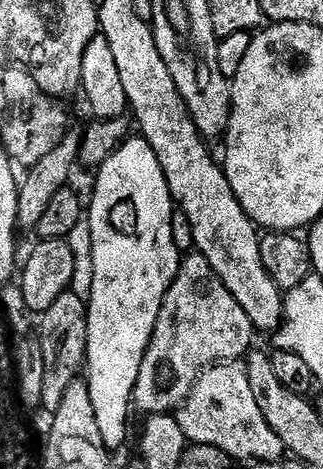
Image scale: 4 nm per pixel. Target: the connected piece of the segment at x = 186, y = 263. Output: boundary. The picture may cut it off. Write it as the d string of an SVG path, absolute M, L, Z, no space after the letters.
M187 255L179 263L176 278L160 306L156 330L134 387L133 407L146 416L173 413L185 405L194 383L207 368L241 361L251 351L254 336L254 324L240 310L240 302L228 294L228 286L216 278L208 258Z

